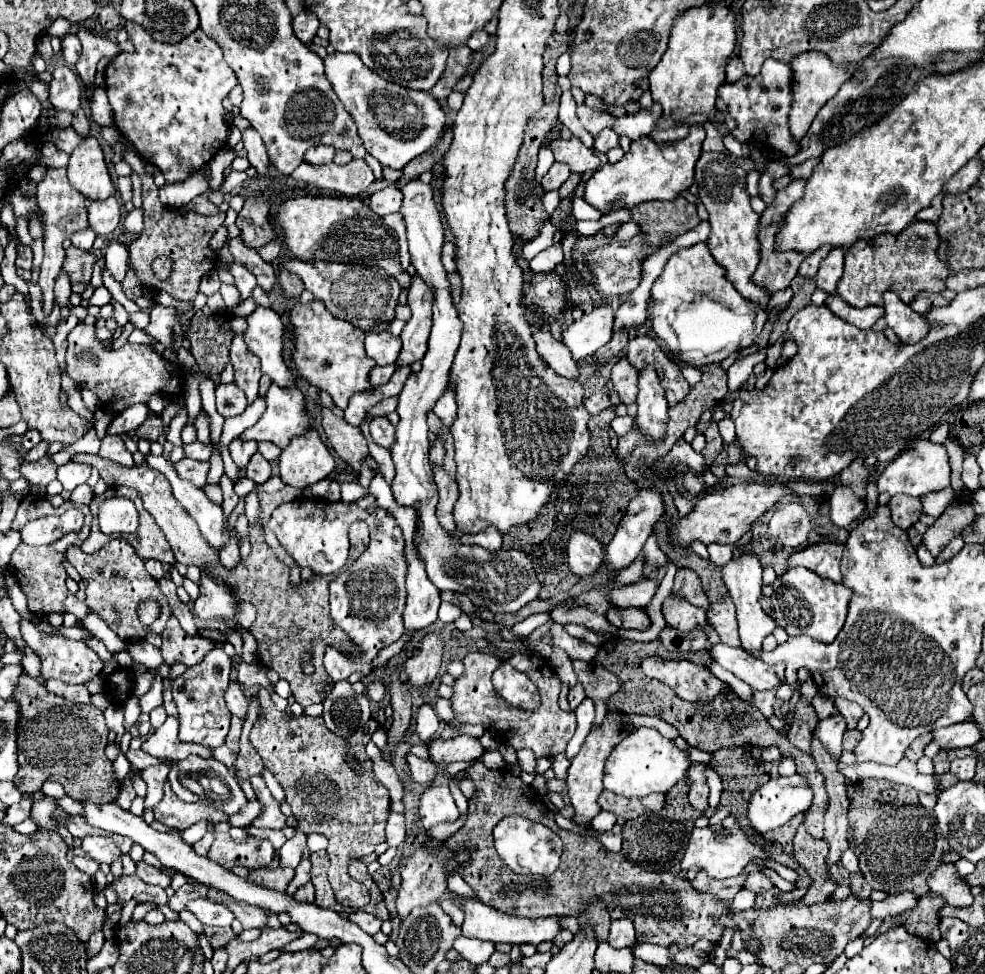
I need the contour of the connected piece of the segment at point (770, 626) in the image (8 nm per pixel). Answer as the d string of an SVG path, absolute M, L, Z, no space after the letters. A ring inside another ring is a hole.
M744 554L738 560L730 560L724 568L722 568L722 578L724 584L730 592L732 602L736 604L736 614L738 614L738 626L740 626L740 640L742 640L742 648L750 654L758 654L762 652L762 642L768 634L772 634L772 630L776 628L776 622L762 610L760 606L760 596L762 596L762 566L758 562L758 558L754 554Z

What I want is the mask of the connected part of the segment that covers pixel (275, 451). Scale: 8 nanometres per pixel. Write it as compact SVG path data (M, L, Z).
M262 442L262 444L258 444L258 452L260 452L268 462L272 462L274 458L280 456L280 448L274 446L272 442Z

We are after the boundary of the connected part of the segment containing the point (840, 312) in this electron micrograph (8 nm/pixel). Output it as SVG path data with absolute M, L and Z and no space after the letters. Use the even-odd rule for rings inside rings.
M828 296L826 298L826 306L842 320L866 330L866 328L872 328L872 324L884 316L882 314L882 306L868 306L868 308L854 308L850 304L846 304L842 298L838 296Z

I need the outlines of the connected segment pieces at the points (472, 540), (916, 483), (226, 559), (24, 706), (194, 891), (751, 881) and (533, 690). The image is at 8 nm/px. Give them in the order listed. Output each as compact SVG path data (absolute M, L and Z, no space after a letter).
M489 526L486 530L474 535L462 535L460 537L461 544L465 545L480 545L488 549L490 552L495 552L501 548L503 537L497 528Z
M918 440L916 446L896 460L892 460L886 470L878 476L878 492L886 492L890 496L896 494L908 494L908 496L922 496L928 492L938 492L944 490L950 484L950 464L948 464L948 454L942 444L932 444L930 440Z
M230 538L230 542L220 550L220 562L226 570L234 570L240 564L240 554L238 554L238 544L234 538Z
M20 674L20 682L12 694L20 708L18 720L18 774L16 788L22 794L32 794L42 788L46 780L58 780L66 794L74 800L88 800L94 804L114 802L120 784L114 784L112 762L104 756L108 744L108 726L102 710L94 704L74 704L66 698L54 696L38 678Z
M184 884L180 890L174 892L174 896L168 900L168 906L174 910L174 912L182 912L186 908L186 904L192 900L192 898L206 898L206 888L194 888L190 884Z
M752 872L752 874L748 874L744 888L752 890L754 894L764 894L768 888L772 888L772 882L762 872Z
M506 658L504 662L498 666L498 670L492 674L492 684L496 688L496 692L514 708L520 708L520 710L538 710L540 706L540 694L538 694L538 688L534 686L534 682L514 670Z

